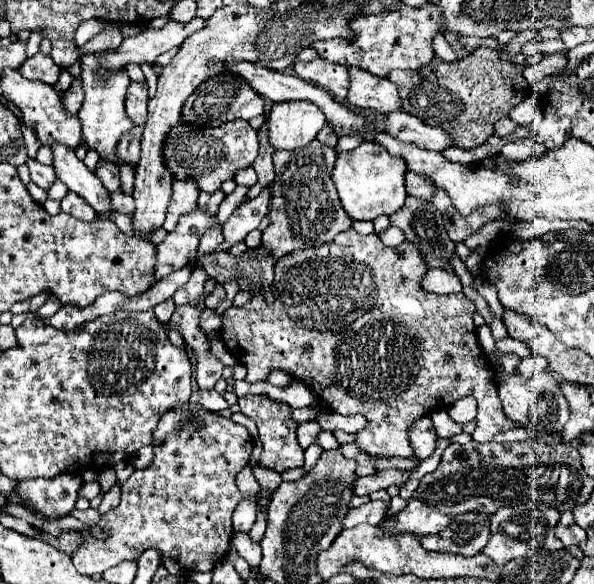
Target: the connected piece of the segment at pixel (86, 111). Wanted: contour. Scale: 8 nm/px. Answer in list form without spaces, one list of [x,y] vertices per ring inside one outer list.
[[[85,53],[85,59],[81,59],[83,65],[83,79],[85,79],[85,103],[79,111],[79,119],[83,125],[83,135],[85,135],[85,145],[97,149],[97,153],[107,159],[107,161],[115,161],[115,147],[123,135],[123,131],[129,131],[133,127],[133,123],[129,121],[127,113],[125,113],[125,93],[129,87],[129,75],[123,71],[117,71],[115,75],[109,75],[105,79],[105,87],[101,87],[103,83],[99,83],[99,77],[95,75],[95,67],[97,67],[97,59],[93,53]]]

